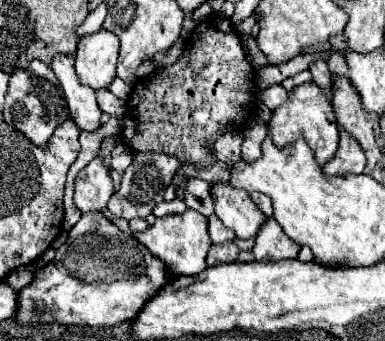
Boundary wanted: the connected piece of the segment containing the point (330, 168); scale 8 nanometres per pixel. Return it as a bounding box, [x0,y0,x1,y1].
[322,130,366,176]

